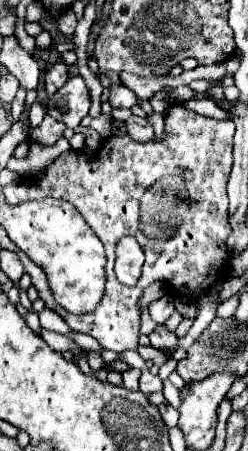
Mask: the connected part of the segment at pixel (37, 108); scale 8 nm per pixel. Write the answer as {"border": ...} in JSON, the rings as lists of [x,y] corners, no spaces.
{"border":[[[36,99],[36,101],[32,103],[32,107],[30,107],[30,127],[40,125],[40,123],[42,123],[42,119],[44,119],[44,115],[46,115],[46,111],[44,111],[42,103]]]}

